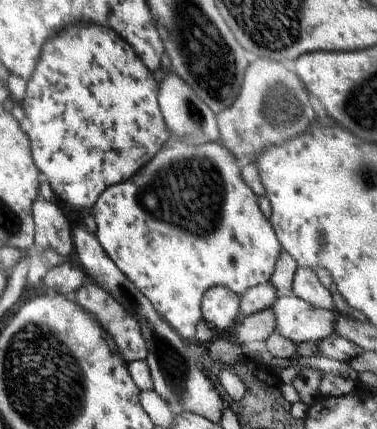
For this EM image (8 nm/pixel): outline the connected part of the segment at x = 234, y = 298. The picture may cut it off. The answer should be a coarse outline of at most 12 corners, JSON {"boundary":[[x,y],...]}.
{"boundary":[[209,288],[201,315],[210,327],[230,330],[240,317],[241,296]]}

